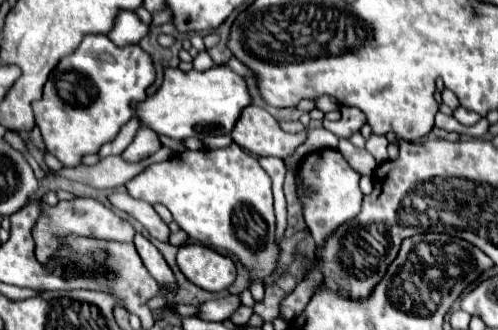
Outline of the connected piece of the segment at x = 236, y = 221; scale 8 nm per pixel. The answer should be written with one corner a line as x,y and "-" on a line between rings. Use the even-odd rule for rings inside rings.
231,143
223,149
199,149
199,151
185,151
179,153
163,163
153,163
143,169
137,177
133,177
127,185
131,197
147,201
151,205
163,203
171,213
173,219
179,223
183,231
193,241
203,245
223,249
233,253
241,265
249,271
251,277
251,293
257,301
265,295
265,279
277,271
277,263
281,257
281,241
277,241
277,223
273,211
273,195
271,195
271,177
267,171
257,163
255,155
241,149
237,143

